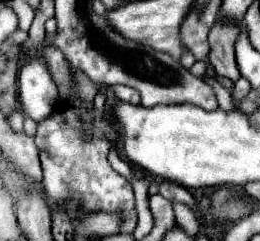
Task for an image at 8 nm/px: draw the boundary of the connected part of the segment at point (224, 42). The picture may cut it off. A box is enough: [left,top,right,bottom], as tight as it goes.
[208,21,240,81]

